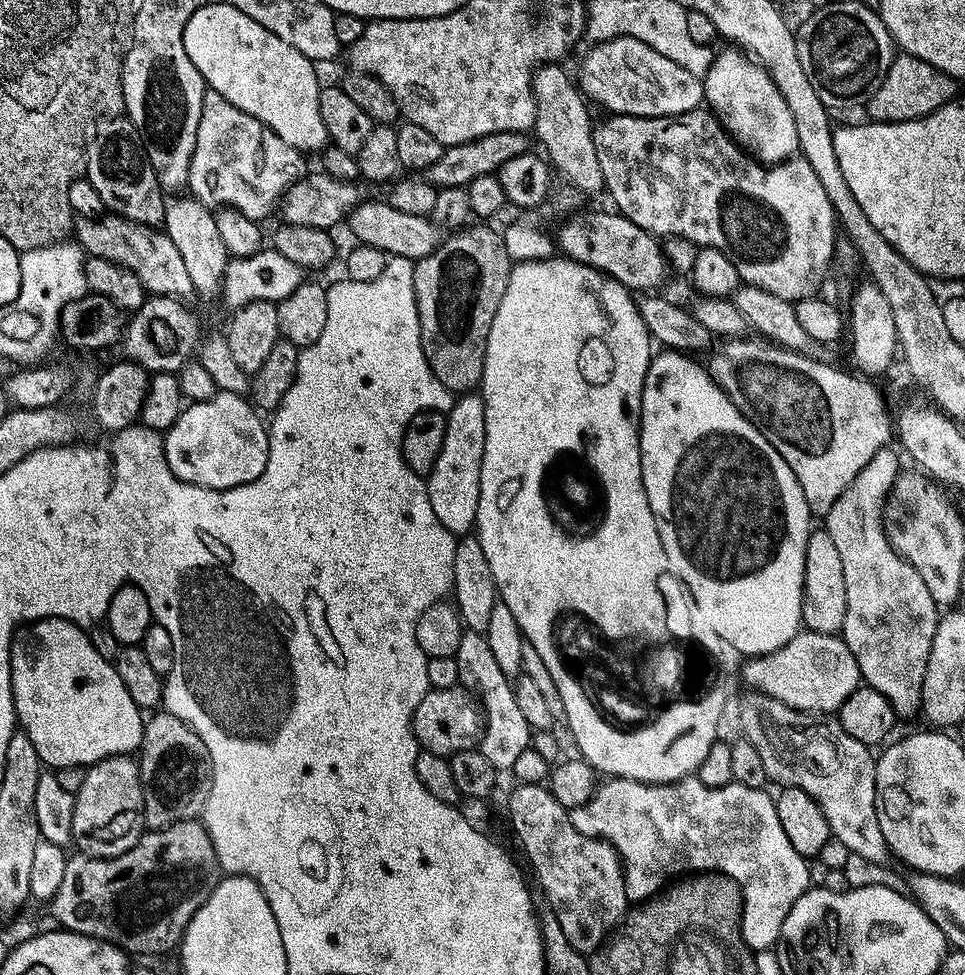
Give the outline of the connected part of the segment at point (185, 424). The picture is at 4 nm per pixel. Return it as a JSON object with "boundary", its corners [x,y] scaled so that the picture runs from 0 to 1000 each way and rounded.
{"boundary":[[[226,400],[218,409],[200,411],[169,446],[170,469],[189,494],[221,501],[246,501],[263,494],[276,482],[279,445],[264,415],[241,401]]]}

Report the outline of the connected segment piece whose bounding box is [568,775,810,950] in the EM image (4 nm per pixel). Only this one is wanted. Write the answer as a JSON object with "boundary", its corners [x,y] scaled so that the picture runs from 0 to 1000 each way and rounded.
{"boundary":[[[720,795],[710,796],[693,804],[667,804],[664,800],[630,798],[615,811],[613,817],[590,832],[595,851],[603,851],[608,857],[619,857],[636,867],[647,887],[647,908],[652,924],[672,923],[693,905],[710,896],[746,894],[759,898],[768,910],[776,928],[788,927],[788,931],[772,934],[768,946],[768,960],[779,974],[803,973],[810,958],[810,946],[815,937],[827,925],[827,921],[839,910],[839,886],[815,859],[810,843],[806,843],[803,819],[795,816],[792,808],[778,808],[762,802],[737,808]]]}

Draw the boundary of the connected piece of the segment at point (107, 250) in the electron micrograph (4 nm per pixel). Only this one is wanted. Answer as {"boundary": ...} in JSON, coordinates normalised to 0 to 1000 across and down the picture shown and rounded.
{"boundary":[[[111,218],[97,224],[80,223],[76,229],[76,239],[78,247],[91,263],[106,264],[134,275],[143,285],[150,301],[181,306],[200,303],[201,296],[193,272],[189,269],[189,261],[184,261],[184,252],[180,252],[173,238],[166,234],[154,234],[152,230]]]}

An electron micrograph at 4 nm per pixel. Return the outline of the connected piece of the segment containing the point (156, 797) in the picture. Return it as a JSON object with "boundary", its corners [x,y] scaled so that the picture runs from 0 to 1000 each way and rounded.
{"boundary":[[[165,730],[158,732],[163,734],[152,735],[143,768],[145,801],[149,807],[149,843],[154,850],[174,849],[185,841],[206,838],[220,805],[220,784],[209,757],[201,753],[194,737],[185,738],[178,730]]]}

